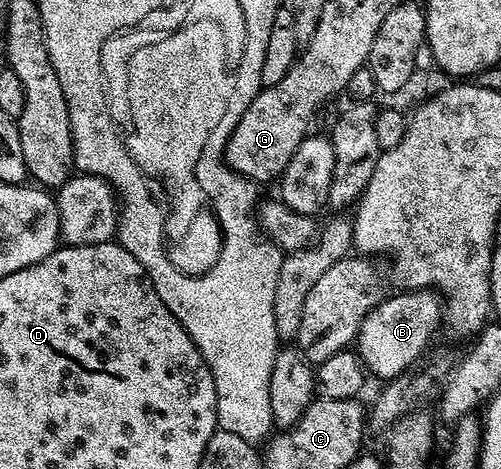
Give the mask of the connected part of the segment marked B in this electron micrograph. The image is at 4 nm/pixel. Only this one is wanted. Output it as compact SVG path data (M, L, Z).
M402 290L399 296L387 295L364 318L358 331L356 351L362 367L371 377L379 376L382 382L390 382L403 374L422 356L430 344L438 324L444 320L444 300L433 290Z

